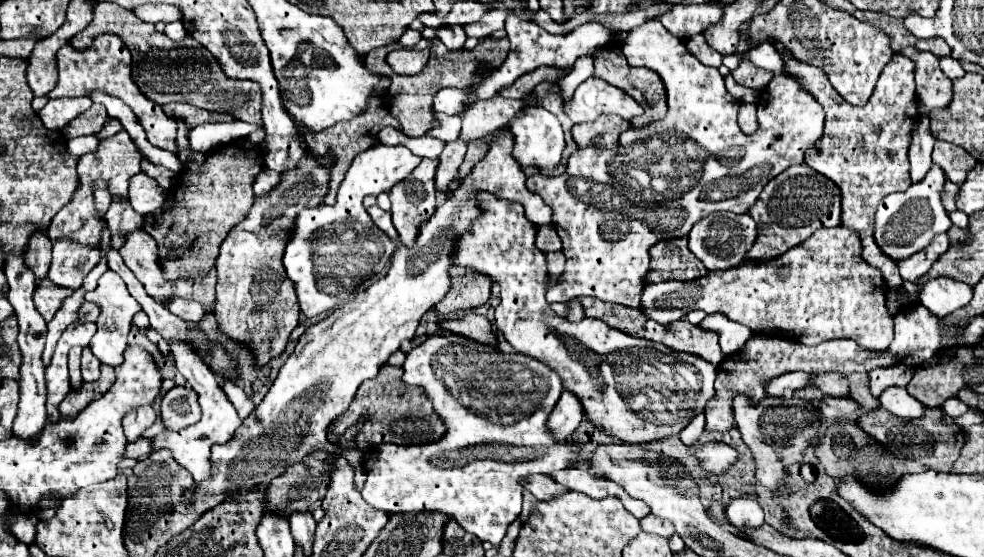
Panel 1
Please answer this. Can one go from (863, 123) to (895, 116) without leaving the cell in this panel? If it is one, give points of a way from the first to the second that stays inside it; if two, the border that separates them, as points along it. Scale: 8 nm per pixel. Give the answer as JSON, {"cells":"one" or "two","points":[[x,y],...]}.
{"cells":"one","points":[[878,118]]}

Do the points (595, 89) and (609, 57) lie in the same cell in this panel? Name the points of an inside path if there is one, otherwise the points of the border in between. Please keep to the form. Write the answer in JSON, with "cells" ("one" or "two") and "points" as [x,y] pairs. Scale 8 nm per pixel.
{"cells":"two","points":[[593,76],[604,80],[607,84],[611,84],[611,86],[624,90],[624,93],[629,94],[631,98],[635,99]]}

